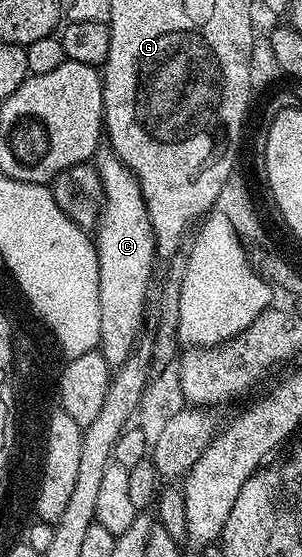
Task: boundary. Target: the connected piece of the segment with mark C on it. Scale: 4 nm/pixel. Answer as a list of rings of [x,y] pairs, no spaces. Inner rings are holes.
[[[111,153],[102,155],[99,156],[100,163],[95,164],[104,190],[104,206],[100,208],[100,217],[94,228],[102,309],[102,333],[98,350],[106,357],[109,368],[115,369],[121,367],[138,346],[140,330],[144,327],[148,286],[152,283],[152,266],[158,263],[158,256],[156,238],[140,192],[140,182],[121,159]]]

